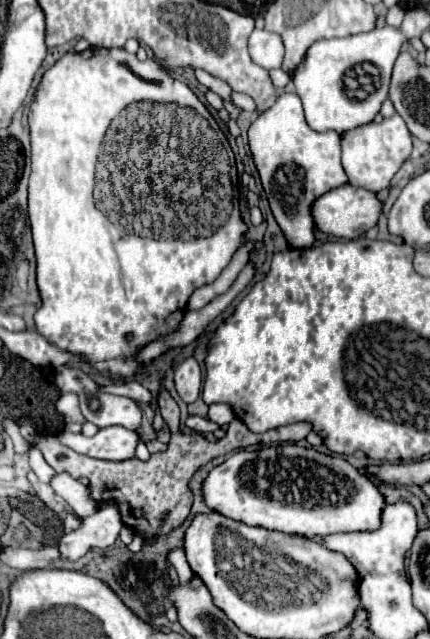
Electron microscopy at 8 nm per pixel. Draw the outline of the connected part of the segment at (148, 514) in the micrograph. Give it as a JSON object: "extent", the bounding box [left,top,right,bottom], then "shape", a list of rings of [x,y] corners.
{"extent":[35,388,311,546],"shape":[[[163,388],[157,396],[157,402],[159,402],[159,408],[173,408],[173,412],[169,412],[171,442],[165,452],[151,454],[151,458],[147,462],[141,462],[139,458],[129,458],[123,462],[97,460],[91,456],[79,454],[71,448],[65,448],[57,436],[41,436],[35,442],[35,446],[43,452],[47,464],[51,468],[55,468],[57,472],[67,470],[75,478],[87,476],[89,490],[91,490],[91,496],[93,496],[93,502],[97,504],[97,508],[103,508],[107,502],[115,502],[123,524],[127,528],[135,530],[135,534],[139,534],[147,546],[151,546],[159,536],[167,536],[169,532],[173,532],[175,528],[179,528],[185,522],[185,518],[189,516],[191,506],[193,506],[191,478],[207,462],[211,462],[213,458],[217,458],[221,454],[229,454],[231,450],[237,450],[241,446],[253,446],[259,442],[267,442],[267,444],[271,444],[271,442],[299,442],[311,432],[311,426],[307,422],[297,422],[297,424],[269,430],[265,434],[255,434],[239,418],[235,418],[229,424],[227,434],[221,440],[209,442],[201,434],[187,434],[185,436],[179,432],[179,406],[173,400],[173,396],[169,394],[169,390]]]}

